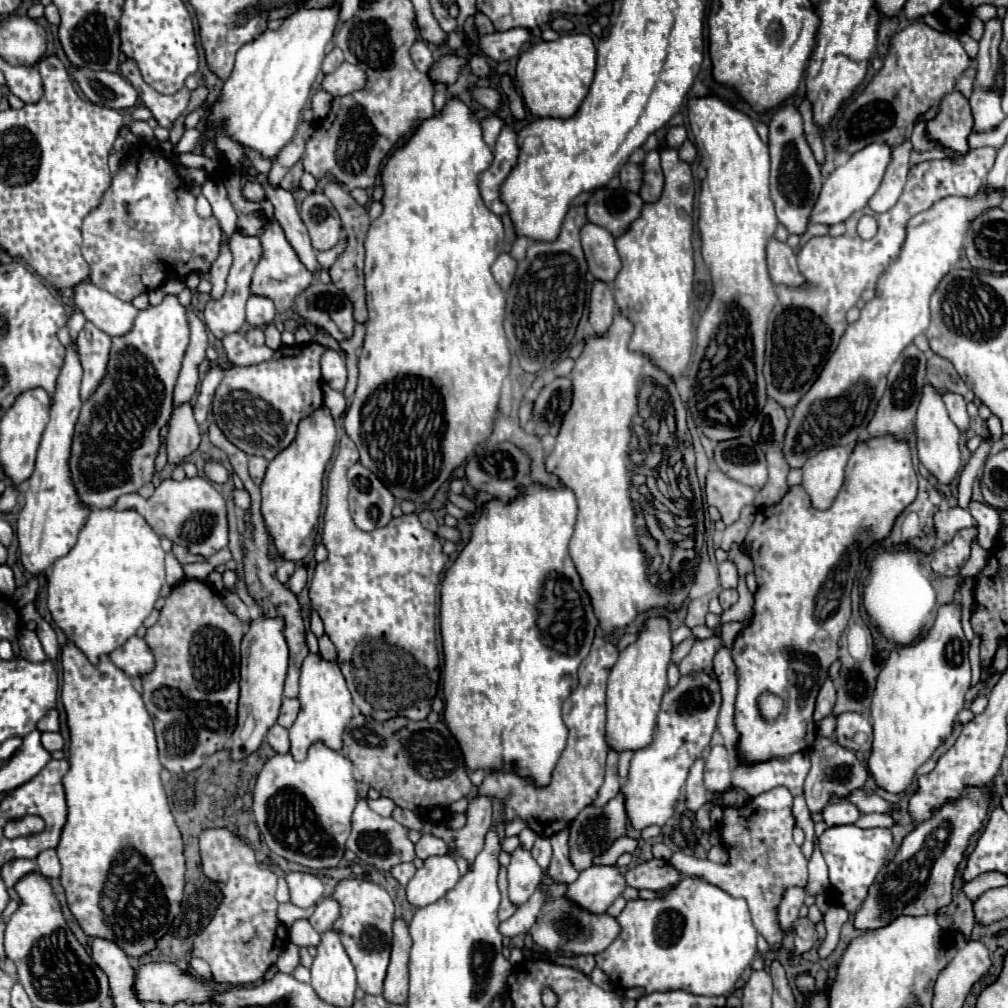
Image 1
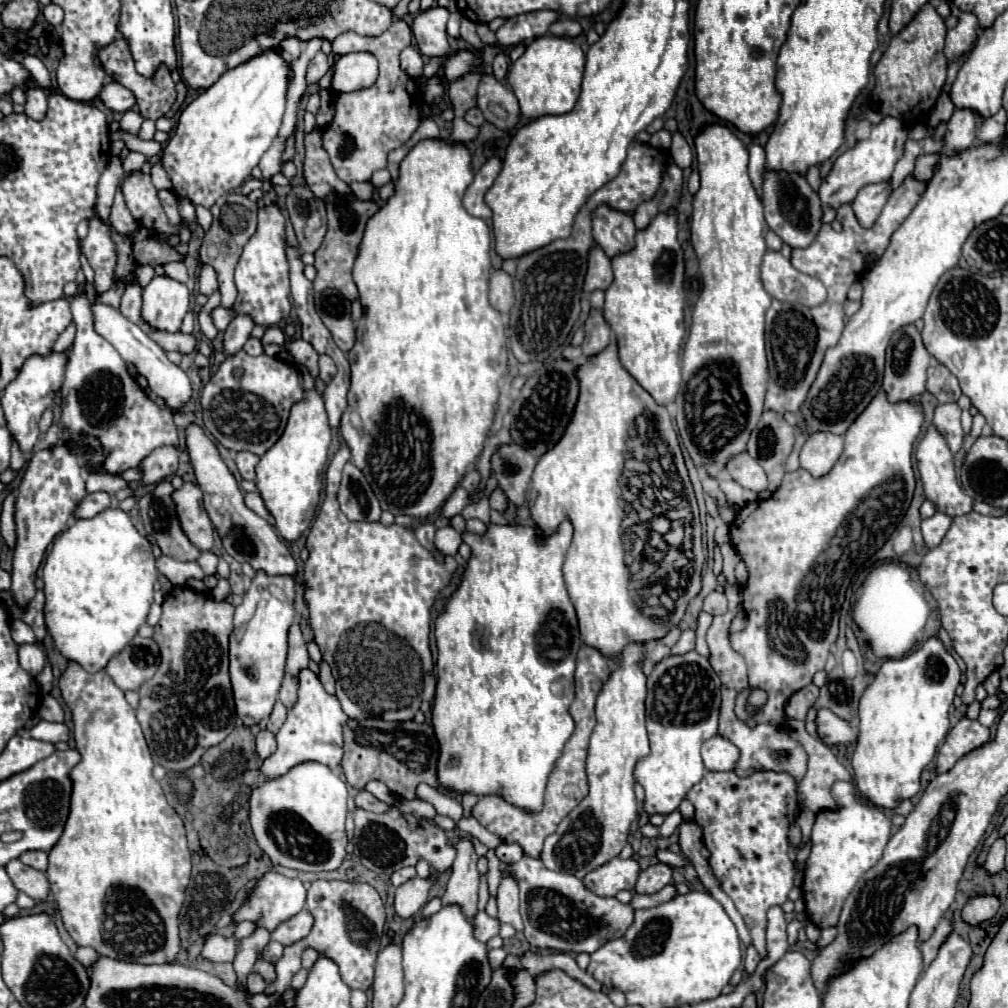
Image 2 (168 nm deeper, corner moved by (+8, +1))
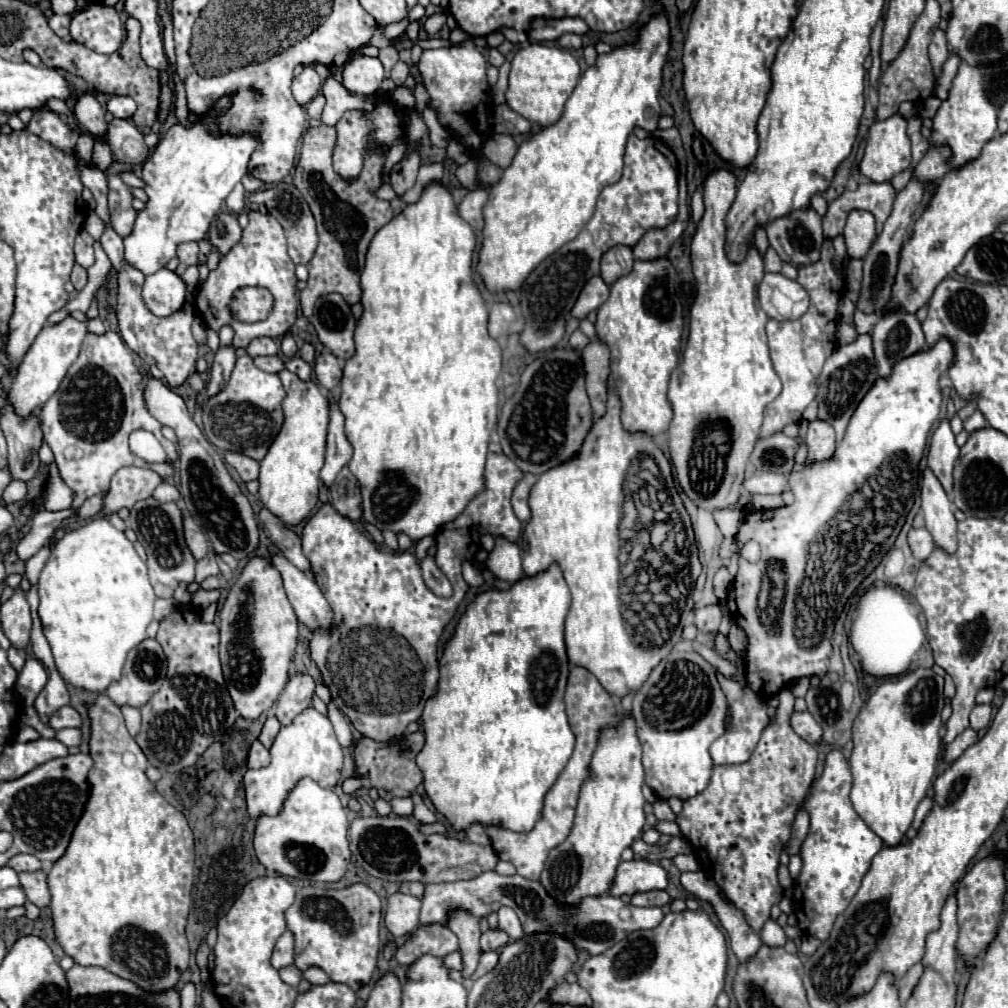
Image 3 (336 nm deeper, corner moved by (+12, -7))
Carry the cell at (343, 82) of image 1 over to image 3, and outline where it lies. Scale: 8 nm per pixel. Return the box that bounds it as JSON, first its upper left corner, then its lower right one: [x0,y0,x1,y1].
[343,56,385,96]

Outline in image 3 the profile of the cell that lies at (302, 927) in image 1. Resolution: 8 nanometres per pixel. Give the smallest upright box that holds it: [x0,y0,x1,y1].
[303,968,331,984]

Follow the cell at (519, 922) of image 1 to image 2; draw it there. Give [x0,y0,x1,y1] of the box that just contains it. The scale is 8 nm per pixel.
[475,912,501,942]

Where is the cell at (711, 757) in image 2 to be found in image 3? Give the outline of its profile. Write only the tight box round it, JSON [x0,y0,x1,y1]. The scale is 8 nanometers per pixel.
[711,674,769,764]

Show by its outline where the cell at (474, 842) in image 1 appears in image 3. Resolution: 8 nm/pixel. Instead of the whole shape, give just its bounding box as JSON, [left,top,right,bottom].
[449,910,481,978]

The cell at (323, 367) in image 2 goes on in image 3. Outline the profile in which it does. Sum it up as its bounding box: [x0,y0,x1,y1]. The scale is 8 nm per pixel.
[315,350,343,390]

